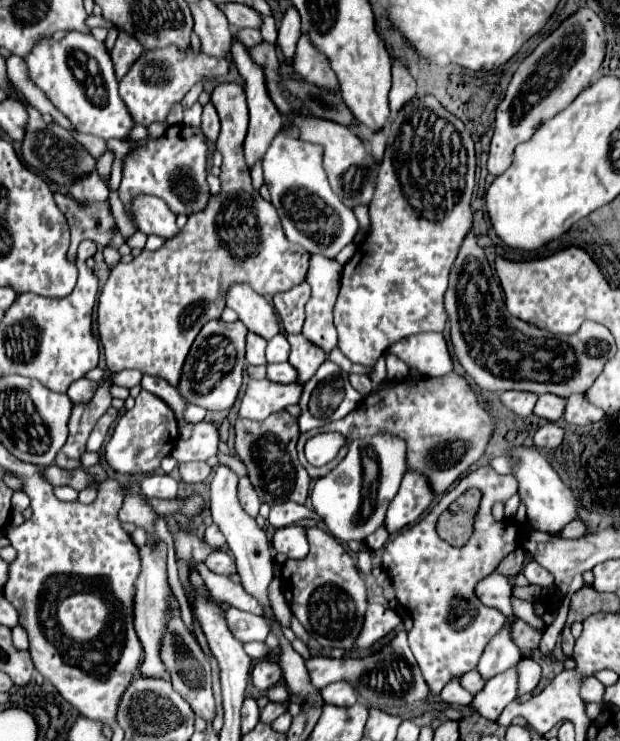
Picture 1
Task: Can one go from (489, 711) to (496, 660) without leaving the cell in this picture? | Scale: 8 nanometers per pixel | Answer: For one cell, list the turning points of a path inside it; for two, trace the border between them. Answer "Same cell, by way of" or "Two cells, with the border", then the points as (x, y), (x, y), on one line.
Two cells, with the border (486, 682), (508, 671), (512, 666), (516, 666)

